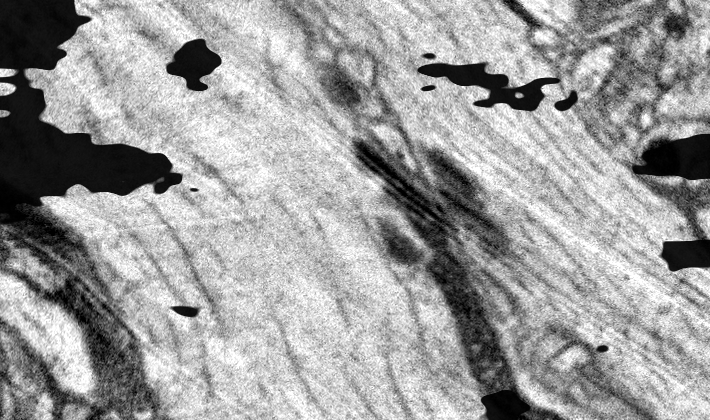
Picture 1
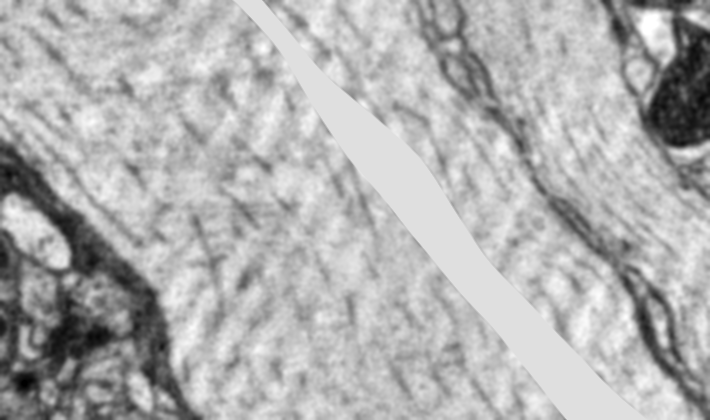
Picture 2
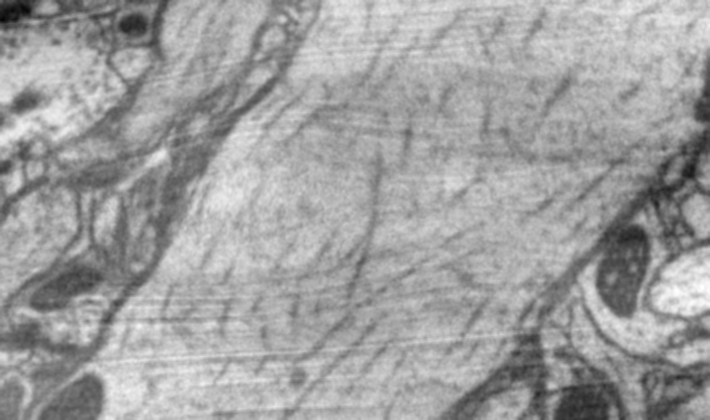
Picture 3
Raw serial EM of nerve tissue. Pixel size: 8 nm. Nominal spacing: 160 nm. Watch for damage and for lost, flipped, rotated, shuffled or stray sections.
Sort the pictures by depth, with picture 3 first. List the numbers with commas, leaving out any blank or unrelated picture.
3, 2, 1

